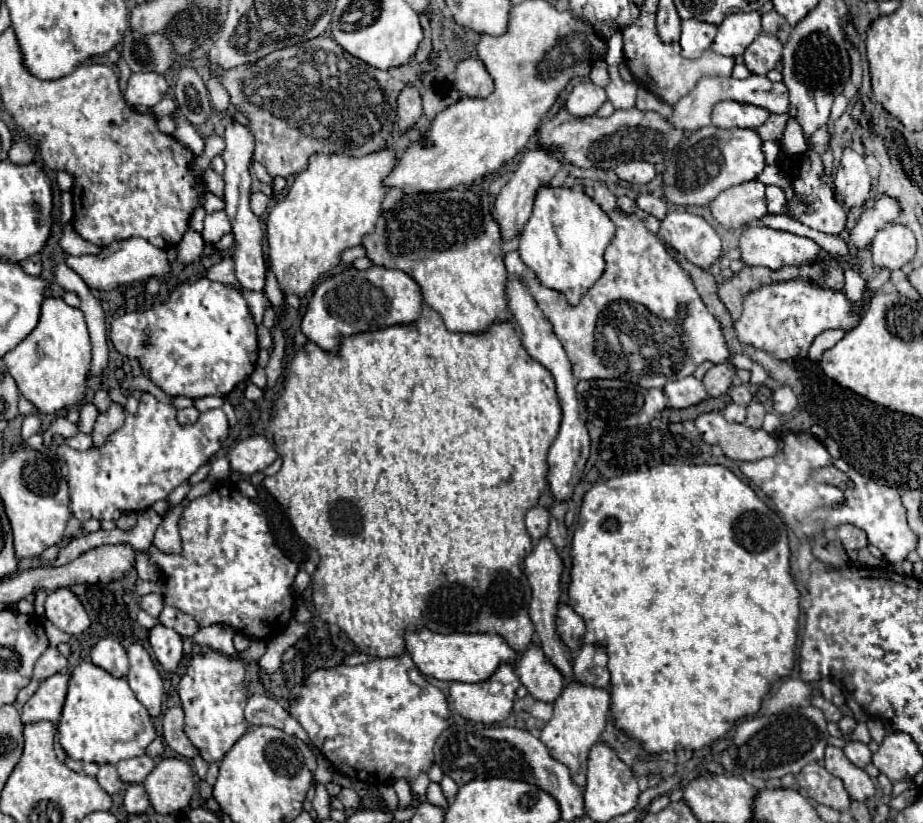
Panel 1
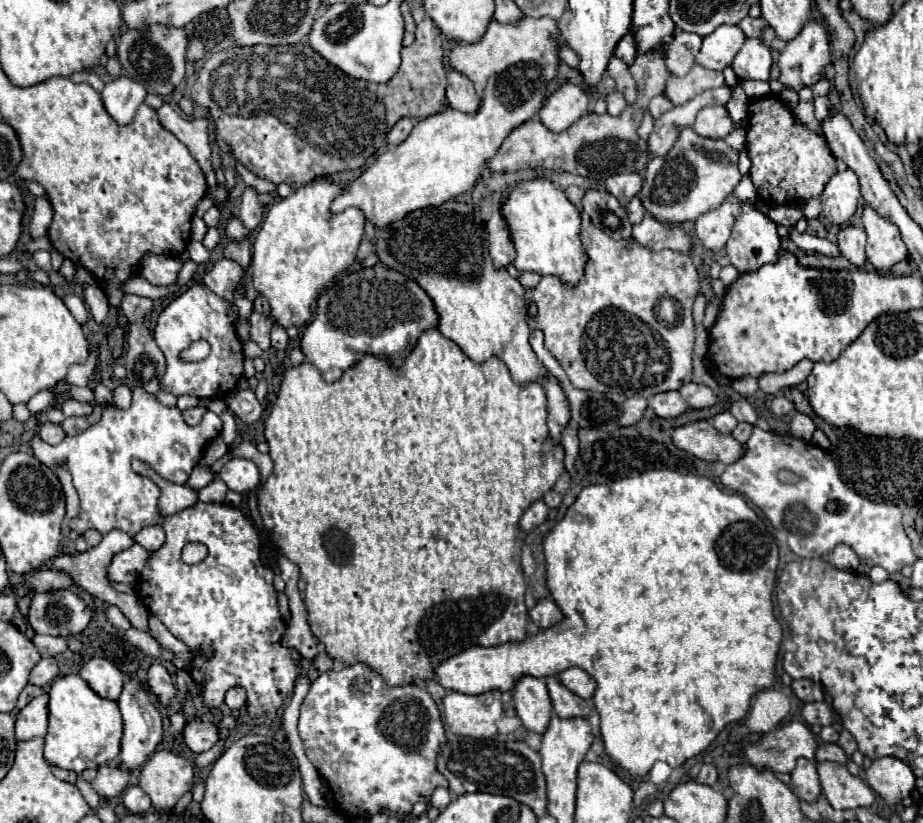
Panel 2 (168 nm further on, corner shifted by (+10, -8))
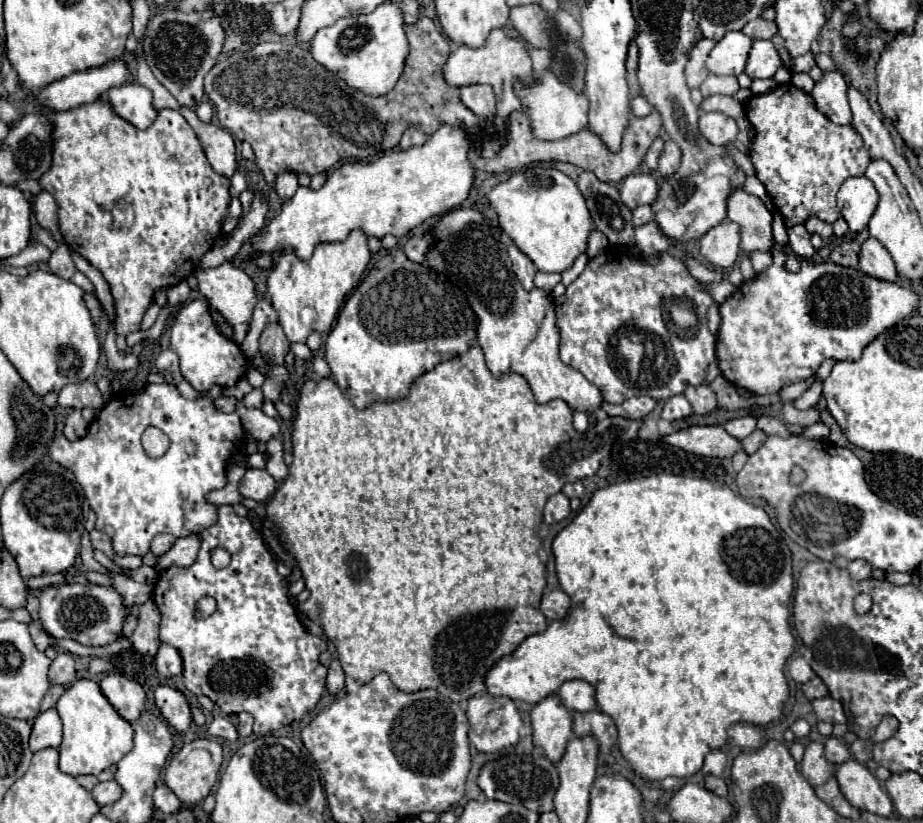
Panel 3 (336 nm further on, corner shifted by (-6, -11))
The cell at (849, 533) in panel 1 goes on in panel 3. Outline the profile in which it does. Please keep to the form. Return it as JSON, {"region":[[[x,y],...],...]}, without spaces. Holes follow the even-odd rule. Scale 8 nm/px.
{"region":[[[854,559],[854,561],[848,563],[848,571],[850,571],[850,575],[854,579],[862,581],[862,579],[868,579],[870,577],[872,567],[870,567],[870,563],[864,563],[864,559]]]}

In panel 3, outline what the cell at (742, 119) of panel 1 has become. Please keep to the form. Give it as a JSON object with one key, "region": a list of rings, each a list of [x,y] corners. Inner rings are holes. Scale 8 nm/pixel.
{"region":[[[720,111],[714,113],[702,113],[698,127],[702,131],[702,135],[714,143],[714,145],[728,145],[736,139],[738,135],[738,127],[736,121]]]}

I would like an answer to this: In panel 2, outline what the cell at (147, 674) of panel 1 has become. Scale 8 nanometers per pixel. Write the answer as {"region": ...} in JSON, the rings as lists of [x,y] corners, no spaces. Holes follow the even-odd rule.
{"region":[[[134,678],[124,684],[118,706],[120,706],[122,722],[124,722],[124,736],[122,736],[120,756],[118,756],[118,760],[120,760],[118,768],[124,772],[132,772],[132,770],[140,768],[148,760],[148,756],[156,750],[156,746],[162,742],[162,734],[164,734],[162,718],[160,718],[160,712],[154,708],[150,696],[142,690],[142,686]]]}

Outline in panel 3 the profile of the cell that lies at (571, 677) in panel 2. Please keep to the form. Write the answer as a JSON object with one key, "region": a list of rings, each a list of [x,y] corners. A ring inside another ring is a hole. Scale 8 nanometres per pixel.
{"region":[[[582,679],[566,681],[558,695],[562,697],[562,703],[572,711],[592,711],[596,709],[596,689]]]}

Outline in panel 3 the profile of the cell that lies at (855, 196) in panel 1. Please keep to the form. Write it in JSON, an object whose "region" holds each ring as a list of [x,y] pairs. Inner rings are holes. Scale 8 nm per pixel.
{"region":[[[864,175],[846,179],[838,191],[838,207],[850,231],[854,233],[862,231],[868,225],[876,209],[876,203],[878,203],[878,193],[874,189],[874,183]]]}

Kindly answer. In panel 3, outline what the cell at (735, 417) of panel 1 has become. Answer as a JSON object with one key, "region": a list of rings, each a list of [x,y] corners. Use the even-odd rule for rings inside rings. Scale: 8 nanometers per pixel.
{"region":[[[752,415],[738,417],[738,419],[732,419],[732,421],[726,421],[724,423],[724,429],[732,437],[736,437],[736,439],[744,439],[744,437],[748,437],[756,429],[756,419]]]}

